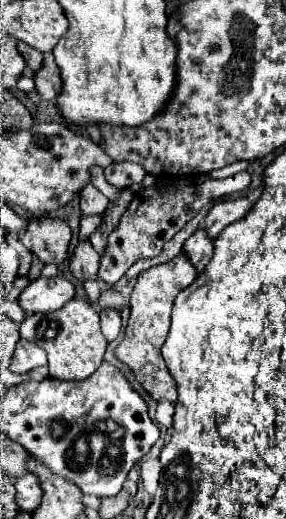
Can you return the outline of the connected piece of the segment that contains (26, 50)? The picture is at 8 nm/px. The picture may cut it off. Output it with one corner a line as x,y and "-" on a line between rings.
18,44
18,50
20,50
20,54
24,56
26,66
28,66
28,68
32,68
32,72
36,74
36,72
42,68
42,62
44,62
42,52
38,52
38,50
30,48
28,44

